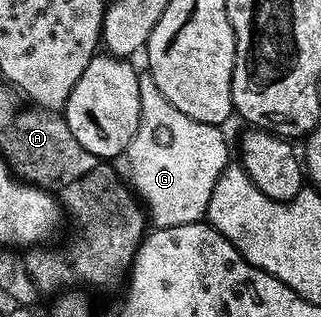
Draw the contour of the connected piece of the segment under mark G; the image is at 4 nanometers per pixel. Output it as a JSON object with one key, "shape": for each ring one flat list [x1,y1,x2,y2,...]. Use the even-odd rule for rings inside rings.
{"shape":[[148,71,139,72,138,82,140,123,124,154,124,161,130,164,129,184,140,198,154,229,202,221,208,211,208,199,212,199,212,187,216,187,216,179,231,160,223,130,216,125,196,123,196,119,188,119,184,111,176,111,176,107,160,95,160,87,156,87,156,79,152,79]]}

